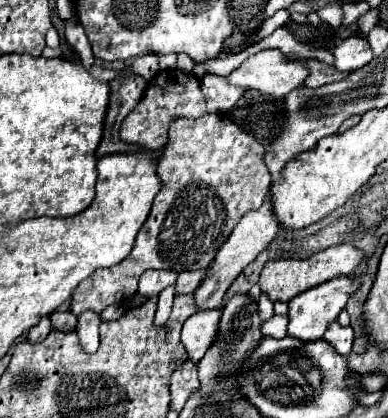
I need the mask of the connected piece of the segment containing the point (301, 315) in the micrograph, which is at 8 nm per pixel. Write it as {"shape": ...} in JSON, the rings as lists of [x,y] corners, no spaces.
{"shape":[[[339,275],[337,279],[331,279],[327,283],[321,283],[313,289],[307,289],[293,297],[289,301],[289,335],[303,339],[303,341],[315,341],[321,339],[327,325],[337,319],[337,315],[343,311],[347,299],[361,287],[361,279],[353,275]]]}

